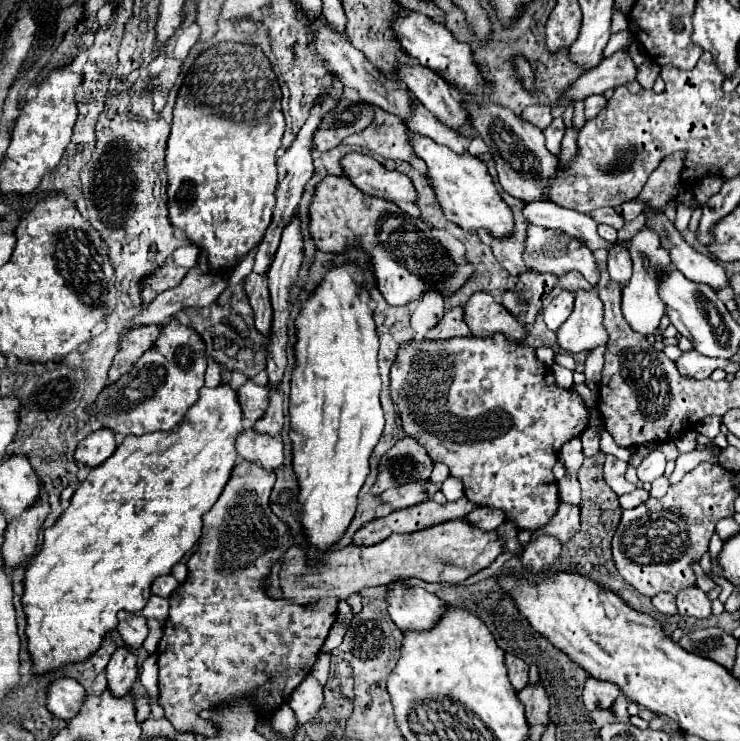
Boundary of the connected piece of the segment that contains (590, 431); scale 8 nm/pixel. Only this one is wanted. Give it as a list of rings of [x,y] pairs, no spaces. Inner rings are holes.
[[[586,428],[582,434],[582,446],[584,446],[584,456],[596,456],[600,452],[600,428]]]

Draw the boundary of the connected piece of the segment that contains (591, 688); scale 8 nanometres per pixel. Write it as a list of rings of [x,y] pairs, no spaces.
[[[588,678],[586,684],[584,684],[582,700],[584,700],[584,706],[588,710],[594,710],[594,708],[610,708],[614,704],[614,700],[618,698],[618,694],[620,694],[620,688],[616,684]]]

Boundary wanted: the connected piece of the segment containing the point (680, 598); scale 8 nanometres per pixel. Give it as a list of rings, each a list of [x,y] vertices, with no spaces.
[[[686,588],[676,596],[678,614],[682,616],[694,616],[694,618],[708,618],[712,614],[710,600],[706,592],[700,588]]]

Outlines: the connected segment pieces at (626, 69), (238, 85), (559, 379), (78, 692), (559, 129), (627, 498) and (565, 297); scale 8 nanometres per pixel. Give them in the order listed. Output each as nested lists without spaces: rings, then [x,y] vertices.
[[[618,50],[610,58],[604,58],[598,68],[592,68],[584,76],[580,76],[566,92],[570,100],[584,100],[592,94],[604,94],[608,88],[626,86],[628,82],[636,80],[638,68],[634,66],[628,52]]]
[[[224,42],[202,52],[180,88],[166,146],[170,224],[206,252],[212,272],[238,266],[240,260],[256,248],[270,226],[276,200],[274,190],[278,184],[276,150],[284,134],[280,96],[276,74],[262,50],[258,46],[234,42]]]
[[[554,364],[552,366],[552,374],[554,374],[554,380],[556,380],[556,384],[560,386],[560,388],[564,388],[564,390],[570,390],[572,388],[572,370],[568,370],[568,368],[562,368],[562,366],[558,366],[558,364]]]
[[[62,676],[48,686],[46,706],[54,716],[68,722],[78,714],[84,700],[82,696],[86,696],[86,690],[82,688],[82,684],[70,676]]]
[[[554,118],[552,124],[544,130],[544,136],[546,136],[546,148],[558,156],[560,154],[560,142],[562,142],[562,136],[564,136],[564,122],[562,118]]]
[[[638,488],[638,490],[630,492],[630,494],[622,494],[618,500],[620,500],[620,506],[622,508],[636,508],[636,506],[644,504],[648,500],[648,496],[650,494],[644,488]]]
[[[560,292],[544,310],[544,322],[550,330],[556,330],[556,326],[562,326],[570,312],[574,308],[574,294],[572,292]]]

